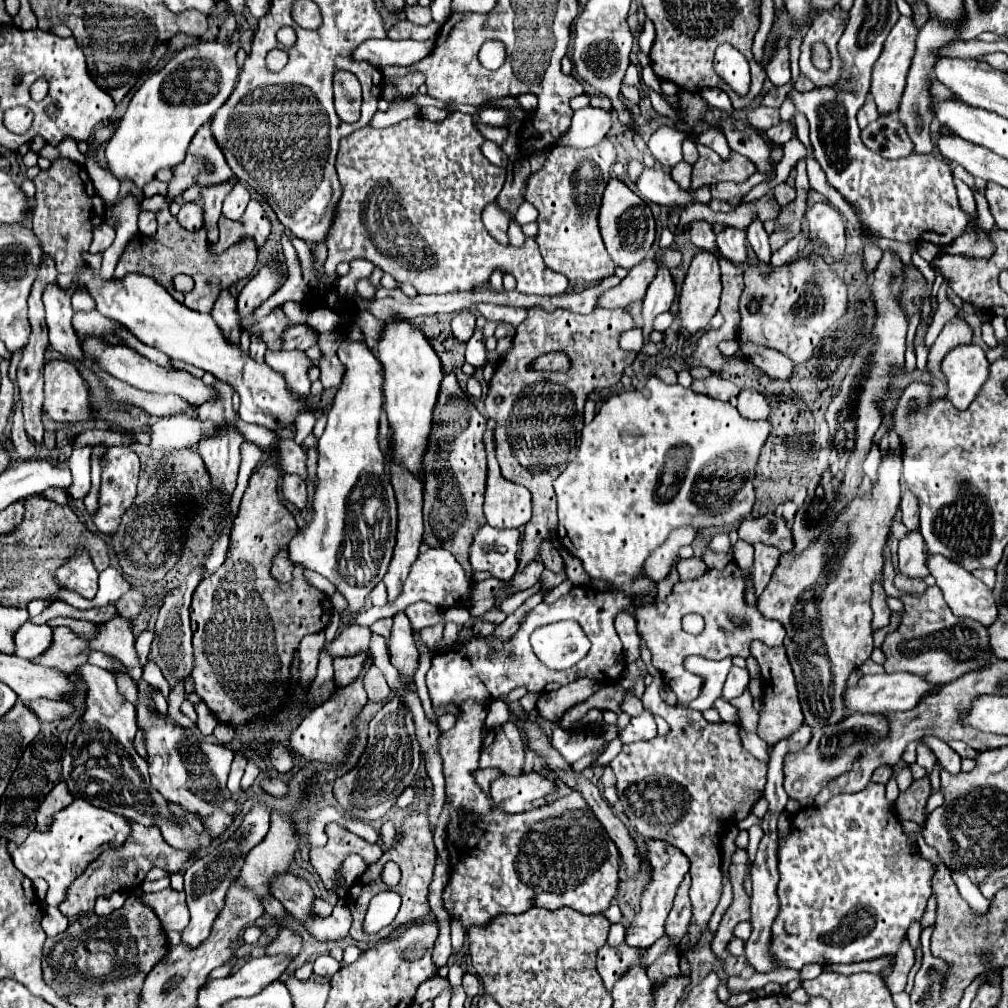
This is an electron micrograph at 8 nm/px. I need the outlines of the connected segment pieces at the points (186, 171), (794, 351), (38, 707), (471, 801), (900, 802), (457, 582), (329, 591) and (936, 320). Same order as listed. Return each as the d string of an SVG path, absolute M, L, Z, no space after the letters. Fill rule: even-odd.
M207 122L199 128L195 138L191 140L185 160L173 168L173 178L167 188L167 198L185 192L189 186L193 186L193 182L197 186L215 186L233 180L233 176L235 174L227 166L223 152L219 150L219 146L215 146L211 138Z
M821 258L799 260L775 270L773 266L763 264L749 266L745 268L745 290L739 308L739 336L743 342L749 340L753 344L779 350L795 364L801 364L815 354L825 330L847 312L847 286ZM751 300L759 302L759 310L755 314L749 312Z
M41 698L39 702L31 702L29 704L31 710L35 710L37 718L43 722L53 722L59 718L69 718L75 712L75 706L69 702L51 702Z
M469 698L469 700L463 702L459 708L461 708L463 716L457 718L457 724L455 724L451 730L443 732L443 734L439 736L439 740L437 740L437 752L439 752L441 758L443 758L443 774L445 774L445 782L447 782L445 792L447 792L447 800L451 802L449 822L447 822L447 826L445 826L445 832L447 832L447 852L449 852L449 882L447 882L445 890L443 890L443 906L445 906L445 910L449 912L449 918L461 920L463 928L469 930L471 926L487 926L487 922L491 922L491 920L497 918L499 914L521 914L521 912L525 912L525 910L529 910L529 908L535 908L535 906L537 906L537 908L547 908L547 910L557 910L557 908L569 906L569 908L573 908L573 910L577 910L577 912L581 912L581 914L597 914L597 912L607 910L609 904L611 904L611 900L613 900L615 894L617 894L617 882L619 882L619 874L617 874L617 872L619 872L619 850L617 850L617 846L611 842L611 838L607 838L607 832L603 830L601 822L591 814L591 810L587 810L587 804L585 804L583 798L579 798L579 794L575 794L575 792L569 794L569 796L565 796L565 798L561 798L561 800L555 800L555 802L551 802L551 804L545 804L545 806L541 806L541 808L533 808L533 810L521 812L521 814L505 814L503 810L499 810L499 808L493 804L491 796L485 794L485 792L477 786L477 782L475 782L475 778L473 778L473 772L479 768L481 728L483 728L483 722L485 722L485 716L487 716L489 706L487 706L487 702L475 702L475 700Z
M929 776L915 780L905 792L899 794L897 802L895 802L895 812L901 820L911 820L917 822L919 826L925 824L927 820L927 800L931 796L931 784L929 784Z
M429 548L425 554L421 554L415 564L411 566L411 572L409 572L409 578L403 582L403 590L401 594L389 602L387 606L383 608L369 608L367 612L359 612L353 616L353 624L363 624L363 626L371 626L375 624L377 620L383 620L383 618L393 618L397 612L403 612L409 604L413 602L419 602L419 600L425 600L433 606L441 606L441 608L451 608L451 606L467 606L469 604L469 598L471 598L471 578L465 576L463 568L459 566L459 562L455 562L455 556L453 554L447 554L447 550L437 550L437 548Z
M311 570L305 571L305 579L316 589L323 592L326 596L331 597L335 593L335 587L326 578Z
M937 294L937 300L939 300L939 308L937 308L937 312L935 312L935 316L933 316L933 322L931 322L925 338L923 338L925 348L929 348L929 346L935 342L935 338L939 336L941 328L943 328L951 318L955 318L955 316L961 312L949 298Z

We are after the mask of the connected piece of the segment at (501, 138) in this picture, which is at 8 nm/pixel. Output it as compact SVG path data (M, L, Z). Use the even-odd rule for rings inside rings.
M479 112L473 114L473 124L477 126L477 130L481 130L481 136L485 136L485 140L491 140L495 144L503 144L507 138L507 128L489 128L479 120Z

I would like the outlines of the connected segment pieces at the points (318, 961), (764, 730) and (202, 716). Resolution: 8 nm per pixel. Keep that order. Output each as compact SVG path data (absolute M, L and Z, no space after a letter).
M329 954L319 956L319 958L315 958L315 962L313 962L313 972L319 974L319 976L333 976L339 968L341 968L341 962L333 960Z
M753 642L751 656L759 662L761 682L763 682L763 708L759 712L757 736L763 738L767 744L777 744L779 740L787 738L787 734L795 732L797 726L803 726L803 712L799 706L799 698L797 698L795 676L787 660L784 645L769 647L763 646L763 642Z
M205 702L197 704L197 706L195 706L195 710L197 710L197 714L199 714L197 728L199 728L199 730L201 730L205 736L209 736L209 734L213 732L213 728L217 726L217 722L215 722L215 716L211 714L211 710L207 710L207 704L205 704Z

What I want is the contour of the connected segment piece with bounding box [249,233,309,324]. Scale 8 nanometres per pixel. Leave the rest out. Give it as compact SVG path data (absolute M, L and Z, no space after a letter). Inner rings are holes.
M286 233L283 235L281 242L288 278L279 291L274 293L254 311L253 317L249 322L251 324L259 322L261 318L269 314L275 307L286 301L301 302L309 291L309 287L301 275L297 253Z

